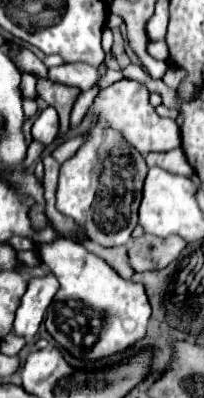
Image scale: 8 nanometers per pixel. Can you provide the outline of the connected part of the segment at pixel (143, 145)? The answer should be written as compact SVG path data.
M122 79L122 81L116 81L116 83L112 83L110 87L106 87L98 93L98 97L94 99L94 103L90 107L90 113L98 113L98 117L108 121L110 127L122 131L126 141L130 145L134 145L140 153L170 151L170 149L180 147L180 133L178 133L176 121L162 119L154 111L154 107L150 105L148 97L150 97L150 93L142 83Z

